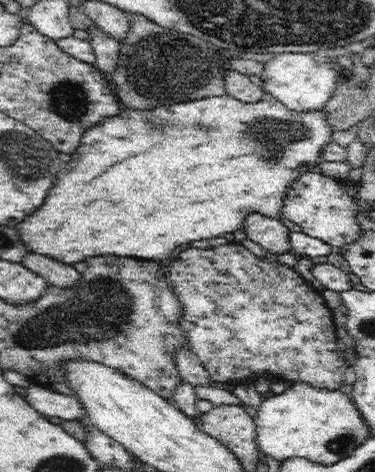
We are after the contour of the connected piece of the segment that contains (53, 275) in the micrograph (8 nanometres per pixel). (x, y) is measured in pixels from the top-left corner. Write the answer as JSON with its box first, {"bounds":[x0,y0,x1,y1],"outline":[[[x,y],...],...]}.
{"bounds":[24,255,81,289],"outline":[[[26,255],[24,267],[32,269],[40,277],[48,281],[48,285],[56,286],[58,289],[70,289],[81,279],[80,272],[69,263],[56,263],[56,259],[48,259],[46,255]]]}

